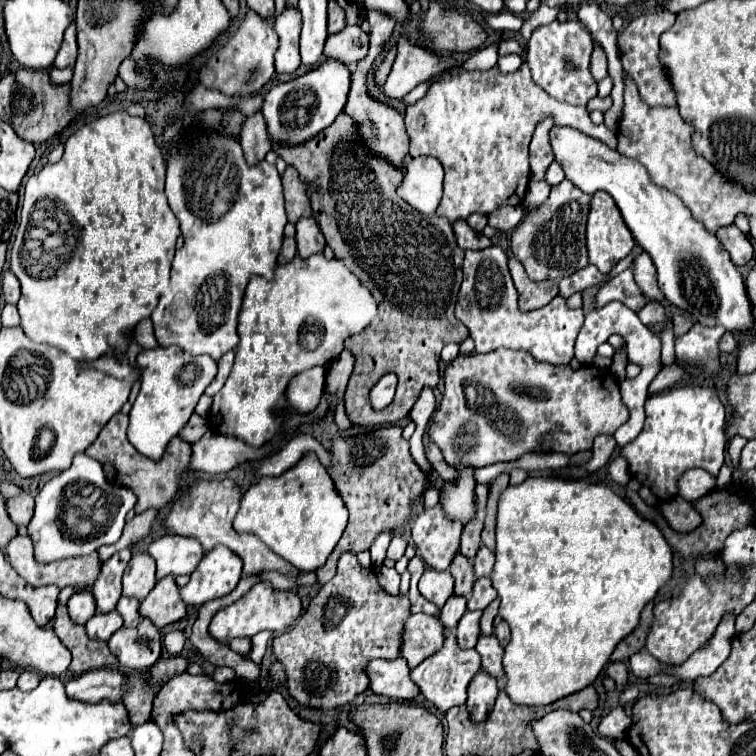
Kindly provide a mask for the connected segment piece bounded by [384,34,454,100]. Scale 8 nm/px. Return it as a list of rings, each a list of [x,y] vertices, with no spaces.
[[[400,34],[398,56],[396,56],[392,72],[384,84],[384,94],[388,98],[400,100],[418,84],[428,82],[428,80],[432,80],[432,76],[440,74],[442,66],[450,68],[452,64],[454,64],[452,56],[442,58],[442,56],[430,54],[424,48],[416,46],[406,34]]]

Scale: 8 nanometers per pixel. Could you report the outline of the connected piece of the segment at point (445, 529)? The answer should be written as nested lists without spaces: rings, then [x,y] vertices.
[[[442,504],[416,514],[412,522],[412,540],[420,558],[434,570],[446,570],[460,546],[462,522],[446,518]]]

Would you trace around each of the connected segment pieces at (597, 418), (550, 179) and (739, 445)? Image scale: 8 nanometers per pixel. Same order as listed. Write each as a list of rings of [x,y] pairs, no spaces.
[[[498,348],[494,352],[488,354],[458,354],[450,364],[446,364],[444,368],[444,394],[442,394],[442,402],[438,404],[430,424],[428,424],[428,436],[434,444],[438,444],[438,448],[442,450],[442,456],[446,460],[448,466],[452,468],[460,468],[462,464],[464,468],[482,468],[488,464],[496,464],[496,462],[510,462],[510,460],[518,460],[524,454],[536,452],[538,448],[542,452],[564,452],[564,454],[578,454],[584,450],[590,450],[594,444],[594,438],[600,434],[614,434],[616,428],[620,428],[626,420],[628,420],[628,412],[624,410],[624,404],[620,400],[620,388],[616,378],[604,370],[604,368],[594,368],[592,364],[584,364],[578,370],[572,370],[568,364],[546,364],[546,362],[538,362],[534,360],[534,356],[530,356],[530,352],[522,352],[522,350],[506,350],[506,348]]]
[[[552,162],[552,166],[550,166],[548,172],[546,172],[546,182],[552,184],[552,186],[556,186],[556,184],[560,184],[564,178],[566,178],[566,174],[564,174],[562,166],[560,166],[558,162]]]
[[[736,438],[736,440],[732,440],[732,442],[728,444],[728,454],[730,454],[732,466],[738,466],[738,464],[740,464],[740,452],[742,452],[744,444],[746,444],[746,440],[742,440],[742,438]]]

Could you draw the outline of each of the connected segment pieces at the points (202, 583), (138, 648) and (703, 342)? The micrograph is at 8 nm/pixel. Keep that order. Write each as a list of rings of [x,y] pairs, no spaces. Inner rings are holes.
[[[214,546],[190,574],[190,582],[180,588],[182,600],[190,606],[202,606],[204,602],[228,596],[238,586],[240,576],[242,560],[230,548]]]
[[[144,618],[136,628],[120,628],[108,640],[110,652],[120,660],[120,666],[146,670],[154,666],[162,652],[162,638],[152,620]]]
[[[694,324],[694,328],[676,338],[676,356],[686,362],[698,364],[704,372],[708,374],[718,374],[720,372],[720,362],[718,362],[718,342],[726,328],[718,326],[704,326],[704,324]]]

